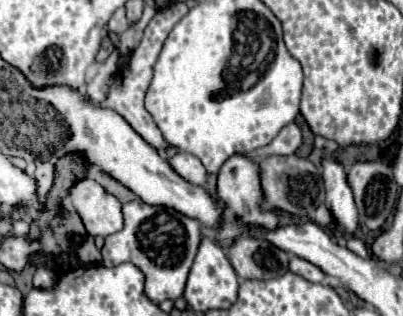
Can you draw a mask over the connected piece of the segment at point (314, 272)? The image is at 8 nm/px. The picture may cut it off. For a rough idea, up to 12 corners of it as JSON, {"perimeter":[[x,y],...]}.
{"perimeter":[[291,256],[289,270],[309,282],[323,282],[319,266]]}

